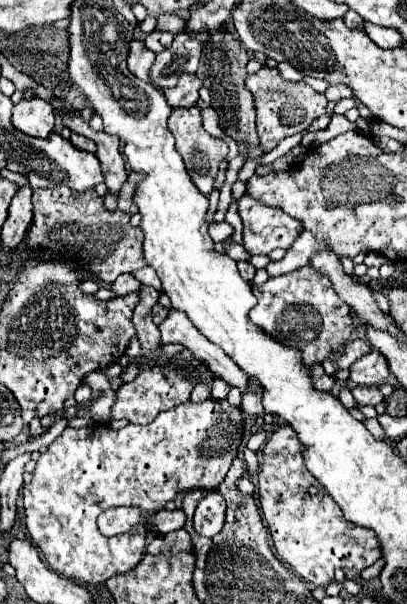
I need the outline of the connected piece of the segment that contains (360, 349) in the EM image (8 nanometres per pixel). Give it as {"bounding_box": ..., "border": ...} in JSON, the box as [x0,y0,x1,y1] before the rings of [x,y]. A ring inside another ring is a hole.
{"bounding_box":[335,338,371,368],"border":[[[355,338],[343,346],[343,352],[335,358],[335,366],[337,368],[349,368],[359,356],[363,356],[367,352],[371,352],[371,346],[365,340]]]}

